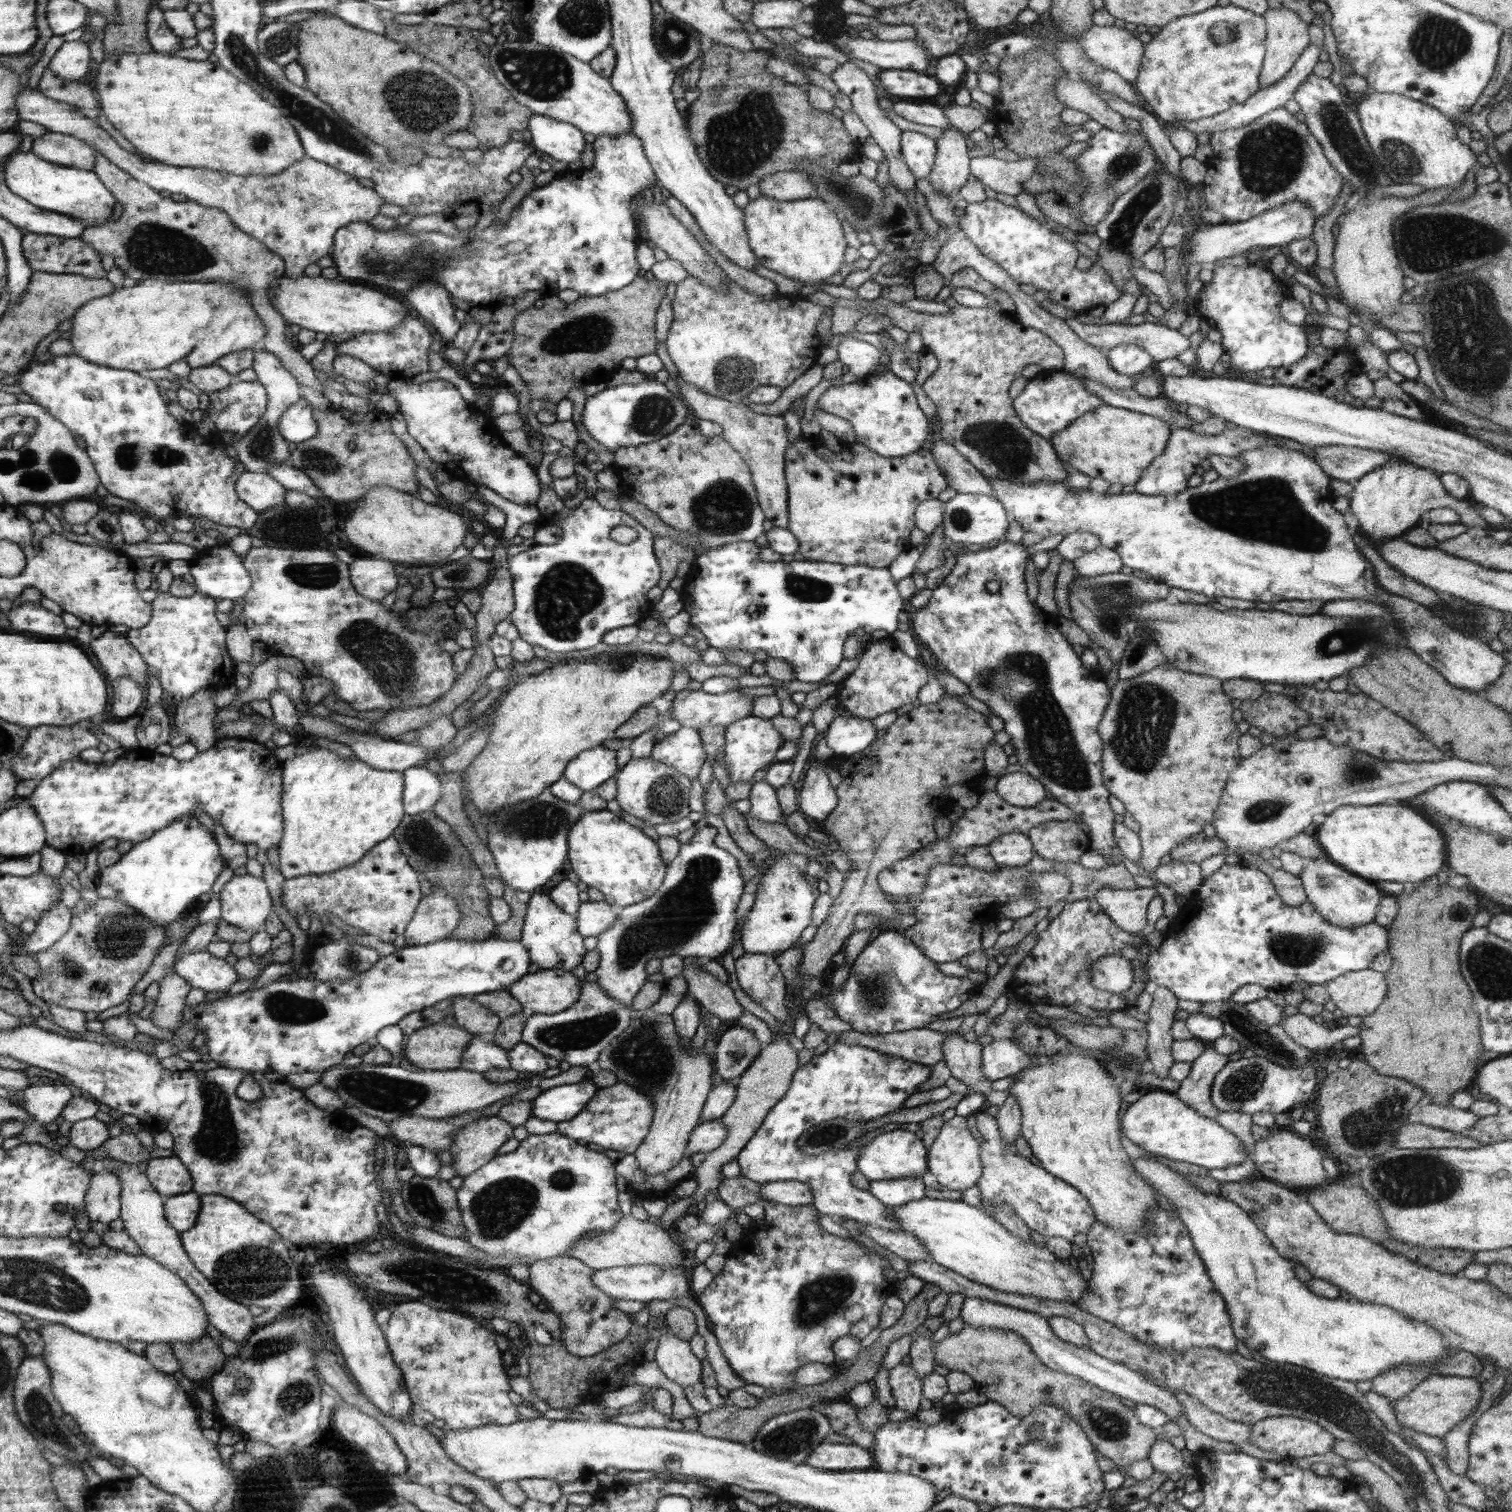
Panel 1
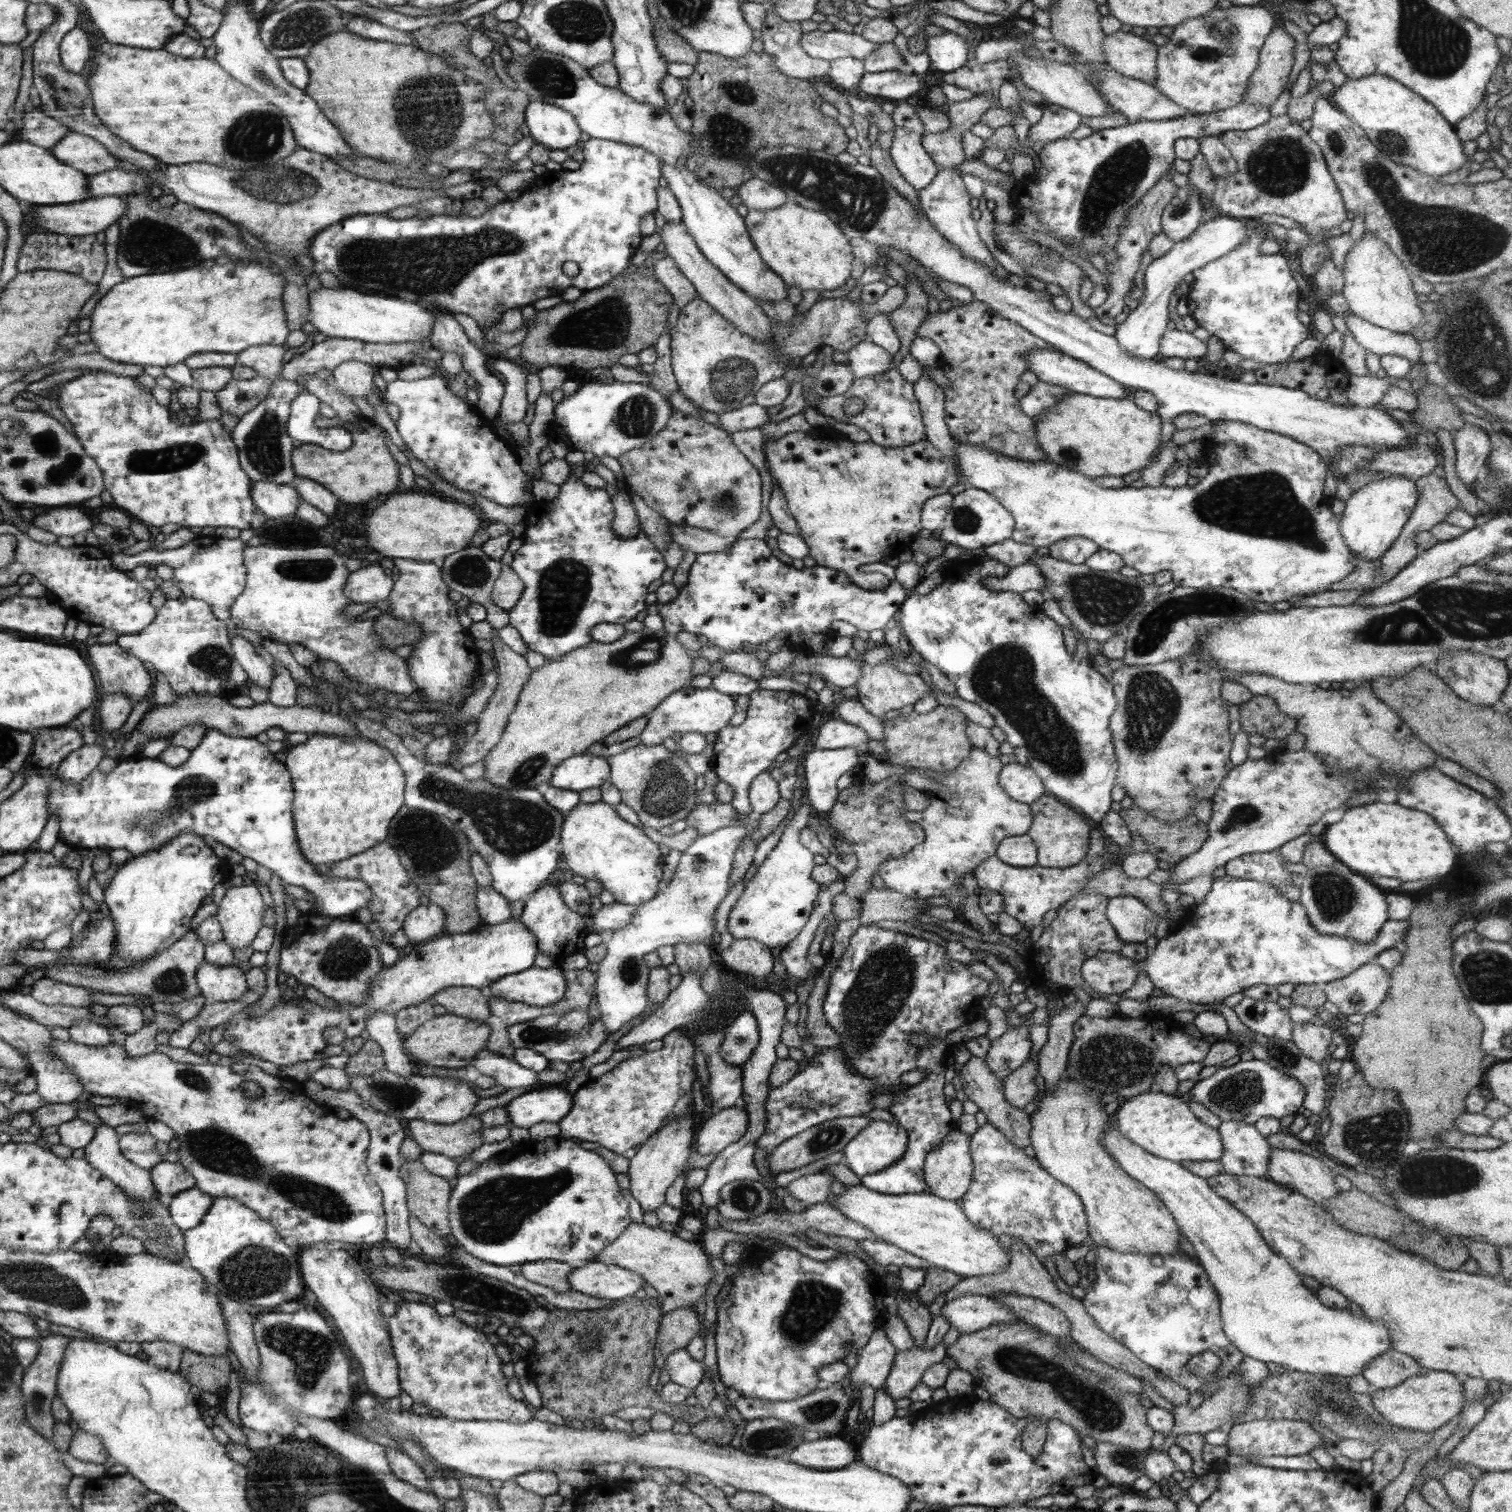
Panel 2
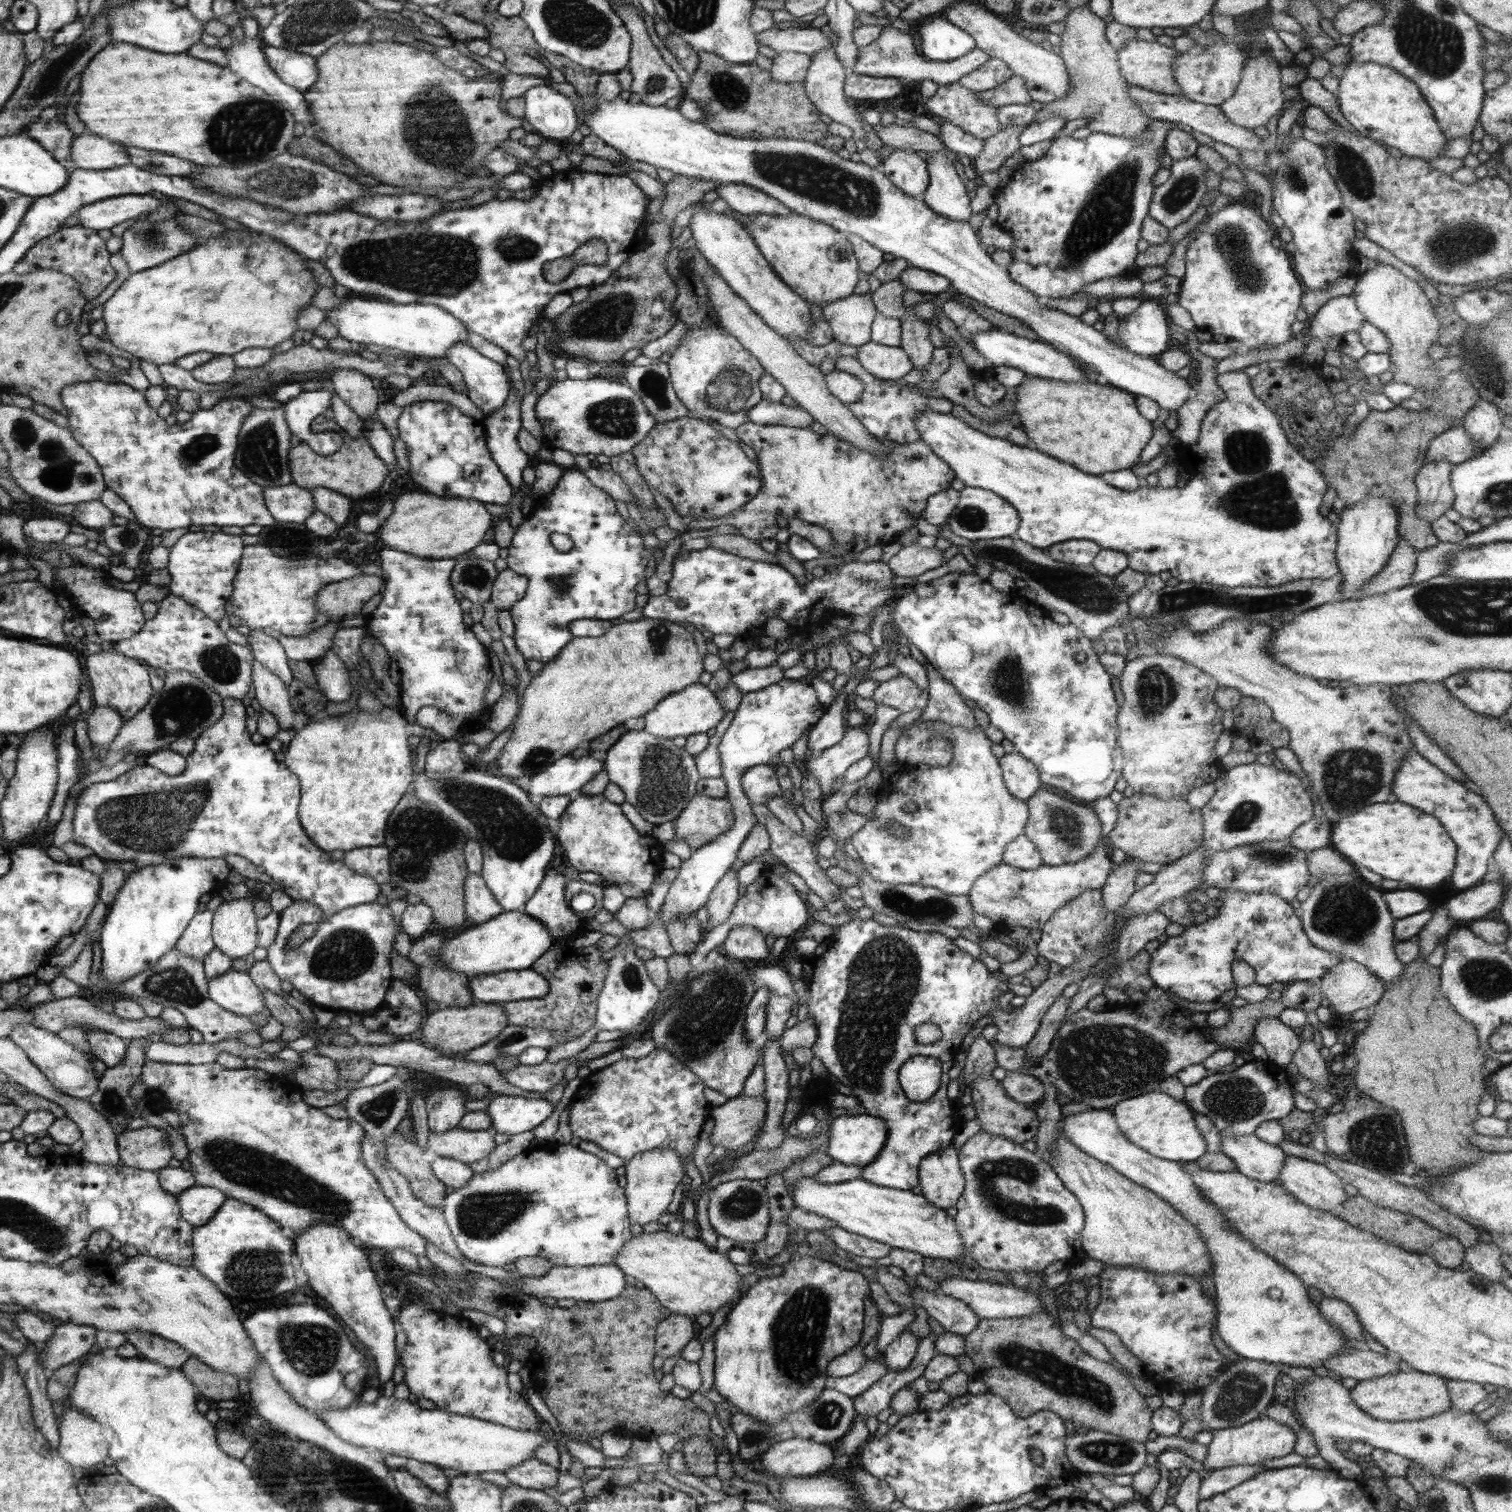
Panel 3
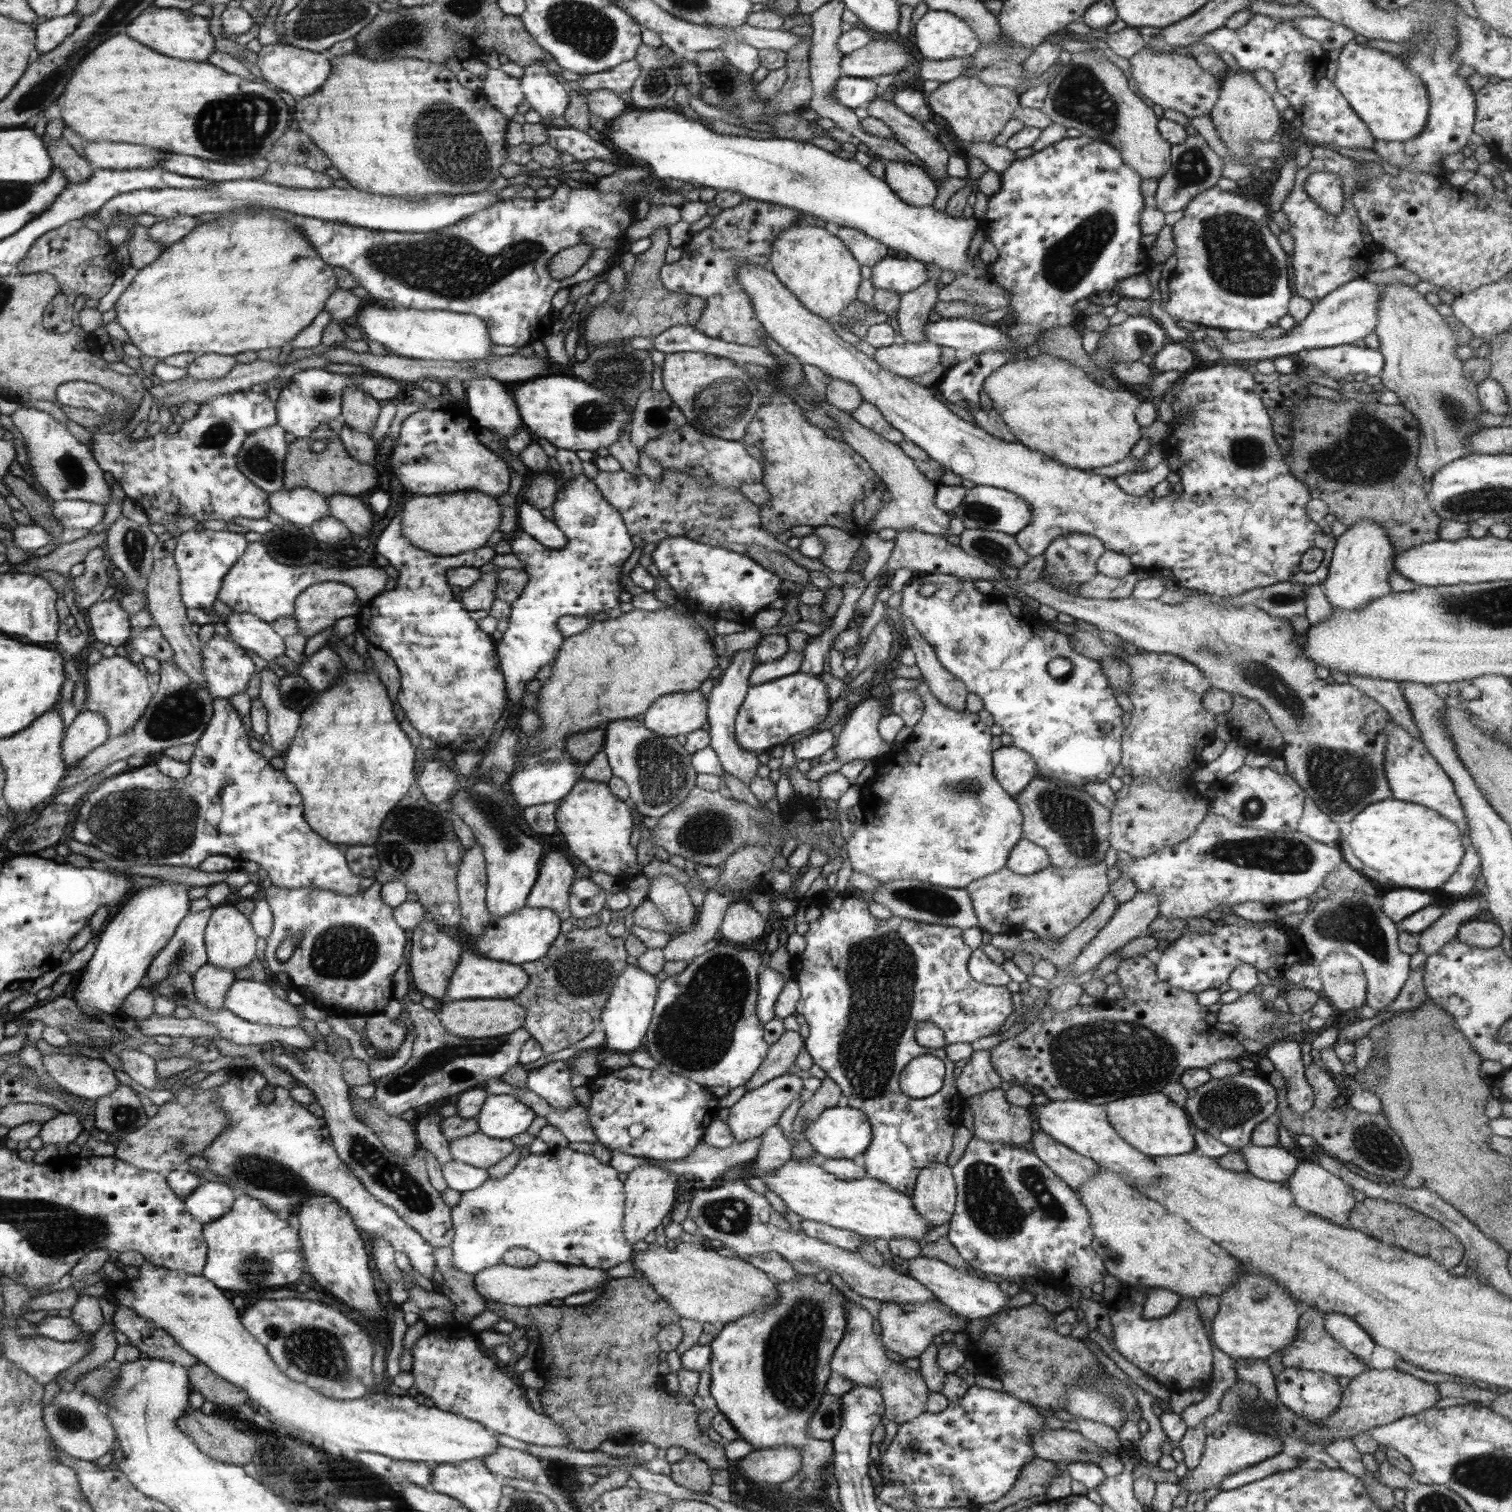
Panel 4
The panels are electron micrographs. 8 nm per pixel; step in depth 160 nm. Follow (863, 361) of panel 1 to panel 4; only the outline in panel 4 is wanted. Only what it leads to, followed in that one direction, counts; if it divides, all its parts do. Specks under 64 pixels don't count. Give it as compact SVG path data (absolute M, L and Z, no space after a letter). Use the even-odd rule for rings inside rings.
M930 341L919 343L891 344L876 348L876 362L894 374L911 379L930 372L940 364L942 350L939 344Z

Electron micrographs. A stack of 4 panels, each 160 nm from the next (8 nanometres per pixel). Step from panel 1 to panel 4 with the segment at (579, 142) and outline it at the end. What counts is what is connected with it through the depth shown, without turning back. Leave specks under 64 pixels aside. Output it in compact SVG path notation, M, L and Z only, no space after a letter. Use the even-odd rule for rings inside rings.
M542 61L525 66L524 76L519 80L524 98L532 109L540 113L542 123L548 124L552 118L563 116L569 103L568 88L552 76Z

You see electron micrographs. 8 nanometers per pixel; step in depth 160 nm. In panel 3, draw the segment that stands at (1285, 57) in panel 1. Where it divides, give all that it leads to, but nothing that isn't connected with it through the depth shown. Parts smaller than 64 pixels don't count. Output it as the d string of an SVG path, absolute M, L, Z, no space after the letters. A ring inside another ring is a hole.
M1269 49L1260 56L1255 56L1255 58L1246 61L1242 69L1242 78L1240 84L1238 84L1236 94L1218 106L1224 113L1224 116L1230 122L1248 130L1254 130L1258 126L1266 126L1276 114L1279 114L1280 117L1288 104L1283 95L1285 87L1281 84L1279 71L1281 66L1274 59Z

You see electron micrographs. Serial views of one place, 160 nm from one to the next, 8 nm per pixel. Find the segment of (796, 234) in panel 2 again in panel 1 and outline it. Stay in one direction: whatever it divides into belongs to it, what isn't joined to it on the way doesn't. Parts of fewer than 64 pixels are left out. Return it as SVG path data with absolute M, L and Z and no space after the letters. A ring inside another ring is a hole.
M763 194L743 208L747 237L758 262L795 281L826 281L834 276L844 264L844 230L842 220L836 218L835 210L828 208L822 198L784 201L768 198Z

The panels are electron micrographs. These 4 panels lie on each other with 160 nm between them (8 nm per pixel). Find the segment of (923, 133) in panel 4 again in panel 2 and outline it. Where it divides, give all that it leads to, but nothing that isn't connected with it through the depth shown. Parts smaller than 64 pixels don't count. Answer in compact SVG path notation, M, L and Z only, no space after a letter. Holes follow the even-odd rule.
M939 169L934 180L917 192L919 206L930 220L930 224L936 227L955 247L958 247L964 256L970 257L985 267L995 270L996 261L984 242L978 236L977 222L972 218L972 207L970 207L971 194L967 191L961 173L955 170Z

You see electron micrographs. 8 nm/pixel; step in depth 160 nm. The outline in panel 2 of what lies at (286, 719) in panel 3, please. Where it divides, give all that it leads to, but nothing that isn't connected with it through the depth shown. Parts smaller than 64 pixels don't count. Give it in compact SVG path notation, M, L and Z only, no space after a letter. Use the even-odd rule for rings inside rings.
M236 634L232 638L232 646L235 649L236 658L239 658L239 663L247 671L250 682L269 690L273 679L273 668L264 661L261 655L256 653L255 647L242 636Z

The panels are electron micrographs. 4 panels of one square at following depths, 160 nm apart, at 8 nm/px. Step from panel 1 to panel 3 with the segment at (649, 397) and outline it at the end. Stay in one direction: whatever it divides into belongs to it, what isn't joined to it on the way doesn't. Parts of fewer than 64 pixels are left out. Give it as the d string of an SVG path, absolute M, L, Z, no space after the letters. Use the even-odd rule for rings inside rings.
M591 376L586 380L557 380L549 383L548 388L537 398L536 414L542 424L546 441L555 448L572 452L574 455L606 455L607 457L626 454L635 449L659 420L647 410L646 403L633 387L626 386L616 378Z

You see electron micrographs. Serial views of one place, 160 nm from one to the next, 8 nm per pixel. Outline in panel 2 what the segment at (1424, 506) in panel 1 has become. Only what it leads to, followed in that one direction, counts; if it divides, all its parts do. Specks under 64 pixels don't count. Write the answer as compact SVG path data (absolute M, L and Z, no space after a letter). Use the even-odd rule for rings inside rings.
M1388 475L1354 491L1345 502L1342 516L1339 516L1339 531L1357 561L1379 561L1378 557L1382 557L1382 553L1386 553L1400 536L1402 527L1409 519L1412 509L1416 507L1416 502L1416 483L1412 478L1401 475Z

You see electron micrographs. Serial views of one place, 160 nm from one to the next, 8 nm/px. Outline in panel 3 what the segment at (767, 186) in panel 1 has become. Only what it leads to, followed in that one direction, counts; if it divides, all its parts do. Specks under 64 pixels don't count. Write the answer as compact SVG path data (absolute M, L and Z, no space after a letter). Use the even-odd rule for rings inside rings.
M724 183L715 186L718 196L734 210L736 215L749 215L752 213L788 216L793 211L784 206L778 199L772 198L760 189L742 183Z

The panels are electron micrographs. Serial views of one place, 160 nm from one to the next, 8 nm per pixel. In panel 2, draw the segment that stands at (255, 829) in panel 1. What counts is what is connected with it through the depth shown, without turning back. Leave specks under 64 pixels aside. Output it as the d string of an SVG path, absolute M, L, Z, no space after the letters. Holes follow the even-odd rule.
M208 729L203 739L197 744L194 750L191 750L189 759L178 768L174 766L168 766L164 764L158 758L144 757L141 751L128 758L118 760L118 765L108 773L102 773L97 768L94 769L82 782L73 782L67 784L64 778L54 776L51 782L51 815L56 815L60 825L60 839L63 839L66 844L72 848L79 849L96 849L102 848L107 851L120 850L120 848L126 848L131 857L142 856L148 854L153 850L160 850L168 841L171 841L174 837L179 837L182 833L193 832L199 834L200 837L210 838L210 843L213 841L220 842L228 846L228 848L238 851L242 856L246 858L252 858L260 866L266 866L272 873L277 874L286 882L286 884L294 884L294 886L302 886L311 893L314 897L315 909L317 913L321 915L327 915L333 918L344 917L347 915L353 916L355 911L359 908L368 907L368 903L372 899L372 889L368 886L367 882L363 880L336 878L331 877L328 873L320 874L314 866L304 855L303 851L299 847L299 837L295 830L295 817L294 817L294 782L291 780L291 771L287 769L286 764L282 764L282 761L278 762L274 758L274 753L270 752L262 742L254 740L250 737L236 737L233 735L227 735L216 729Z

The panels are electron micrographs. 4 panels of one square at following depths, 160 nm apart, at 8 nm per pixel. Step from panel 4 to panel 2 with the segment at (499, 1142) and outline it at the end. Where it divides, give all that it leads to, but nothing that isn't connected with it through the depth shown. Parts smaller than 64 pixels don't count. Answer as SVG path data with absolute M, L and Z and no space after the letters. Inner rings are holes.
M477 1115L463 1118L451 1125L420 1119L405 1121L405 1126L406 1133L416 1140L423 1151L451 1159L468 1156L485 1143L483 1121Z

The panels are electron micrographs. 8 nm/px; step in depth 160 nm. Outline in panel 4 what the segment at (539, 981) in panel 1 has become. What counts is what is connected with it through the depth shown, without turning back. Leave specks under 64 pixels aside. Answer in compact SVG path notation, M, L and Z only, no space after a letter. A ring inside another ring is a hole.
M464 944L462 959L459 962L459 968L452 976L451 988L447 990L446 1000L514 999L531 984L531 976L524 971L522 966L508 962L498 962L498 960L491 960L491 958L486 958L484 955L478 955L470 950L466 944Z

